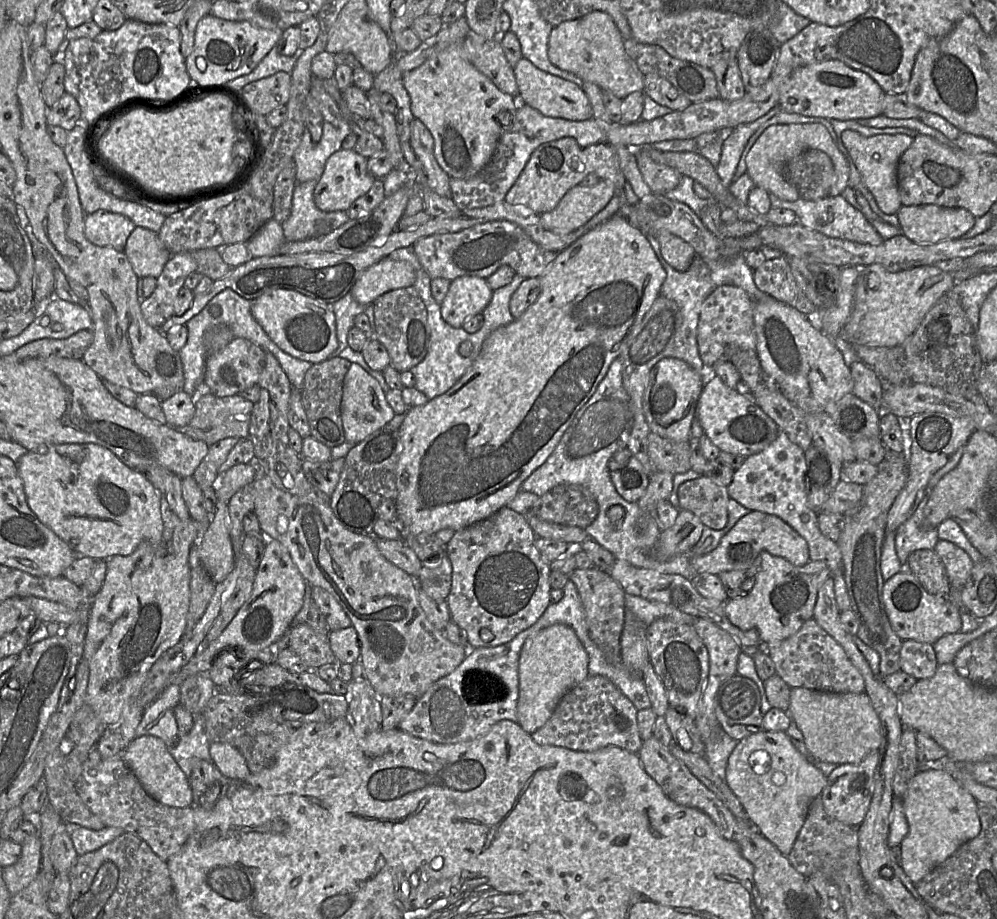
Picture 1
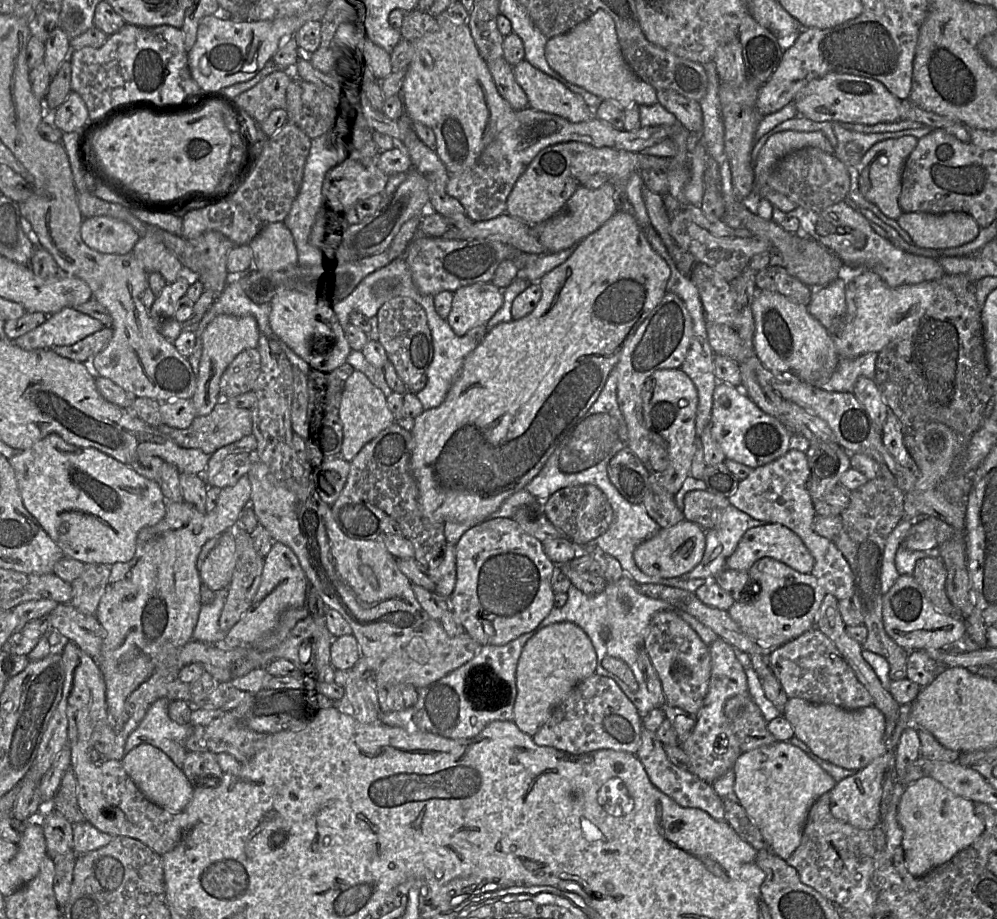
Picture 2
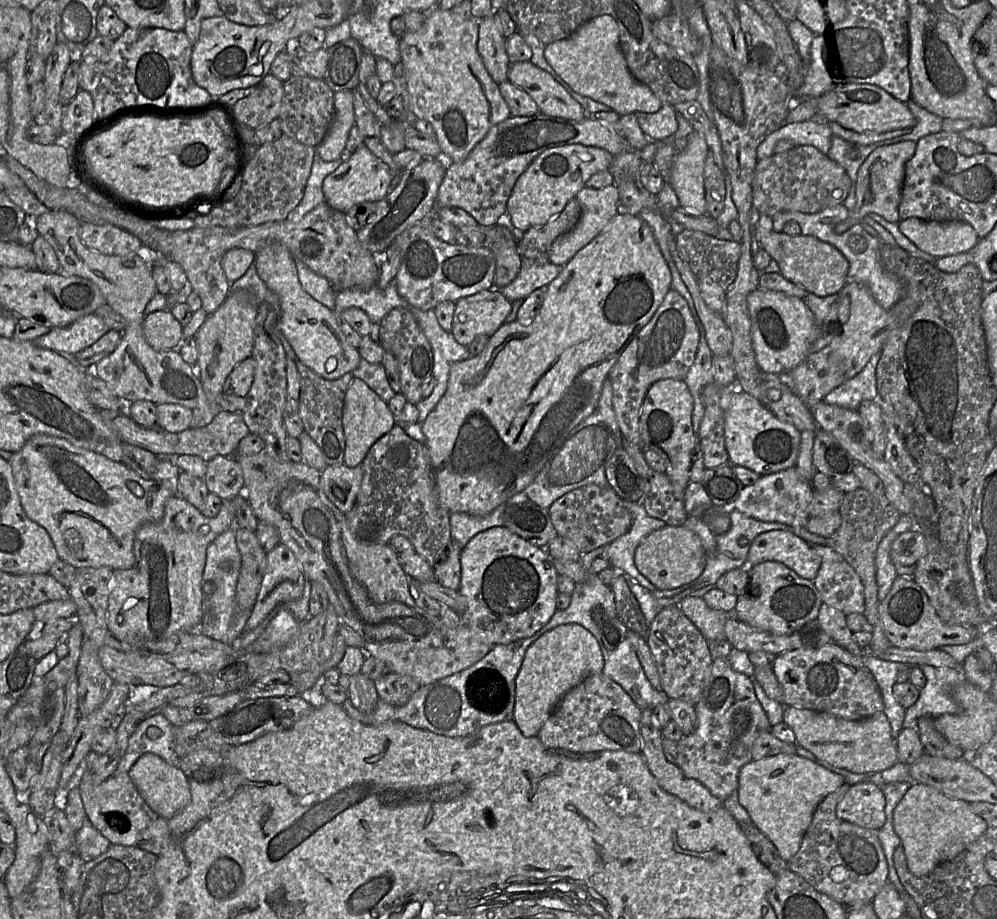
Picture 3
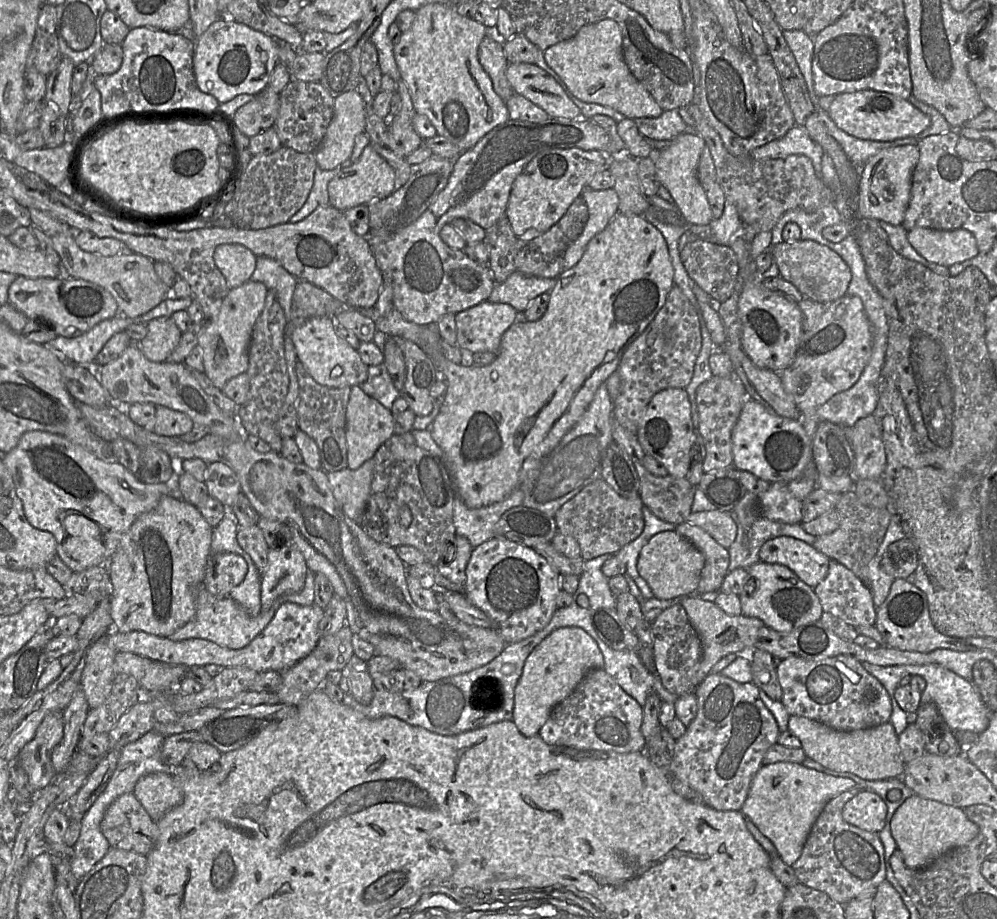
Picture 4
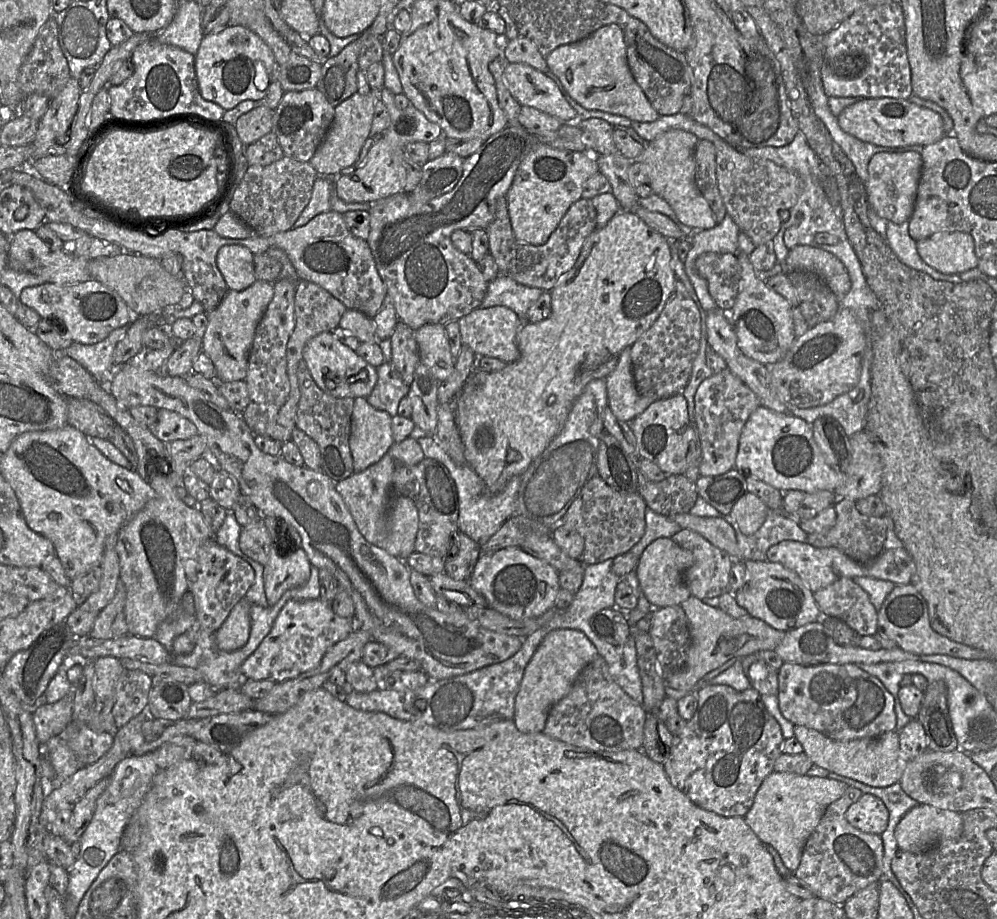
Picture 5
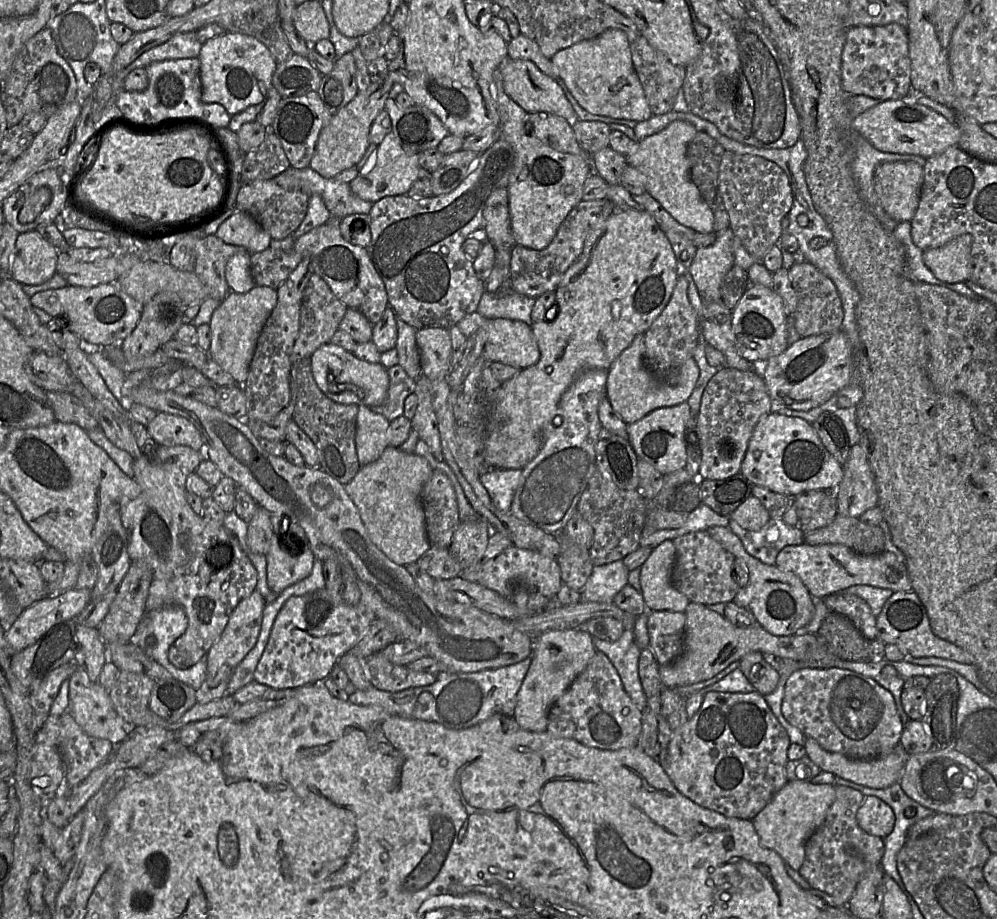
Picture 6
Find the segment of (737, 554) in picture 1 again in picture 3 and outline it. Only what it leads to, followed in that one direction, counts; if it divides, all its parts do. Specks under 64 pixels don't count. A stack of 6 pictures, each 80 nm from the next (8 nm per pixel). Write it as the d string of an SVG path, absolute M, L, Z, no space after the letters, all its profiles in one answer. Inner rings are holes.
M784 530L763 532L750 543L745 568L764 561L780 562L811 581L821 564L821 558L806 541Z

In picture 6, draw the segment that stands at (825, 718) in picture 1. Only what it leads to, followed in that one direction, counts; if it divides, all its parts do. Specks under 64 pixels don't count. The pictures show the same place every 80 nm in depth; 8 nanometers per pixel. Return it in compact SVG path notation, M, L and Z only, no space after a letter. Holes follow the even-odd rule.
M806 737L804 747L806 755L821 771L873 789L885 789L898 782L907 759L900 744L889 754L869 760L852 759L829 752L809 737Z

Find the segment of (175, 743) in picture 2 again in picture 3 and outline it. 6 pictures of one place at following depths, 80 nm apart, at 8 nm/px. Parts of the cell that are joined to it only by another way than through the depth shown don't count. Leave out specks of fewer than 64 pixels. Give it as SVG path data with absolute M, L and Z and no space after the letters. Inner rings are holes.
M160 712L144 719L128 740L124 756L113 775L128 774L134 763L145 753L152 753L180 768L181 758L174 751L176 727Z

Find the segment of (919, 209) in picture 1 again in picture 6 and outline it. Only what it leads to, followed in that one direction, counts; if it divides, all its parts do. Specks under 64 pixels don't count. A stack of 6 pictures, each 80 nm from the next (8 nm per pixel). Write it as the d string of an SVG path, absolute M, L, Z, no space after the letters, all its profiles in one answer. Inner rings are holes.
M963 234L941 247L923 251L923 261L941 281L966 282L972 273L972 243L972 235Z

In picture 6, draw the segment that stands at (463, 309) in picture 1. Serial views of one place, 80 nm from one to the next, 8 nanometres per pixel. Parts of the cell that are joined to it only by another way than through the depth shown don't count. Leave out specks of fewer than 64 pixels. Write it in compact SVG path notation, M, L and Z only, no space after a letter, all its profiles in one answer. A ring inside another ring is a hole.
M477 311L464 317L458 324L460 331L469 337L478 329L487 332L487 339L482 356L490 362L501 362L517 369L535 365L540 358L540 351L531 327L522 321L505 318L485 318Z

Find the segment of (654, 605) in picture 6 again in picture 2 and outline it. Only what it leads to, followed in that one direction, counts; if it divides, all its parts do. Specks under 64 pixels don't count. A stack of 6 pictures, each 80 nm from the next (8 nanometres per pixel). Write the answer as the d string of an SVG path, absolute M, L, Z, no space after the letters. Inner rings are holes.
M683 519L669 528L661 528L655 535L639 544L633 553L636 566L646 575L664 579L683 576L701 561L705 549L705 530Z

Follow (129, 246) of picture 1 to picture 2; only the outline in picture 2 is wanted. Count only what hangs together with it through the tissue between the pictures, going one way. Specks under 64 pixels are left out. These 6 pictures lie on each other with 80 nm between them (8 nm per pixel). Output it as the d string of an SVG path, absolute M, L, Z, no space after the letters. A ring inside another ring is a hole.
M140 237L132 254L147 273L158 272L169 284L177 280L183 267L176 256L156 238Z

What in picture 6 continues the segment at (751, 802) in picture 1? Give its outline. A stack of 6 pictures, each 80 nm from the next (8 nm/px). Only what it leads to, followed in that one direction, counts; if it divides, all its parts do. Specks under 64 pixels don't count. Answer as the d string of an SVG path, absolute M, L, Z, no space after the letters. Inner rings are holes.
M788 781L770 802L752 819L761 844L775 851L792 869L798 871L804 861L805 844L823 823L836 798L834 784L814 784L812 781Z

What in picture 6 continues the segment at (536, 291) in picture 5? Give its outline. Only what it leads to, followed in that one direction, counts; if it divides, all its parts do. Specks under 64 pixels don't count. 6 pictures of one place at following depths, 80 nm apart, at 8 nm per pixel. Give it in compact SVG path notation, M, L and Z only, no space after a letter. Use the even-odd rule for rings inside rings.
M512 290L506 293L484 292L477 312L485 318L505 318L522 321L531 327L531 311L535 298L518 294Z

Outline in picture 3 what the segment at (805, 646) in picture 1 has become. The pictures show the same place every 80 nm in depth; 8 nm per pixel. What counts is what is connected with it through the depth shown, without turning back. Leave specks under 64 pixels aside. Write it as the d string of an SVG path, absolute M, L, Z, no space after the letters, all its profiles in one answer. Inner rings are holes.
M835 643L776 655L772 670L783 688L784 706L826 712L852 721L883 712L881 691L873 675L864 667L862 658L854 657Z

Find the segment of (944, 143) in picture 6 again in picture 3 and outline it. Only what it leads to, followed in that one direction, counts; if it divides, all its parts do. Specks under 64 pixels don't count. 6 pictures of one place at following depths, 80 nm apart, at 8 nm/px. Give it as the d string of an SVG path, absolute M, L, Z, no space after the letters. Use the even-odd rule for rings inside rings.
M841 83L833 86L817 98L817 118L835 122L855 132L889 132L911 128L915 118L907 106L884 89L863 83Z

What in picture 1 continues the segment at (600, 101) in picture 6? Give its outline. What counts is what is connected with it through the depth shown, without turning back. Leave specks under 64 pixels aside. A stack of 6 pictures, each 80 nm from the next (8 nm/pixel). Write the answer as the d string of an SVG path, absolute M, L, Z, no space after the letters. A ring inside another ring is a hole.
M593 11L554 27L548 40L547 53L549 61L557 68L574 74L583 82L594 83L622 100L644 89L644 75L626 54L620 32L612 17L605 12Z

